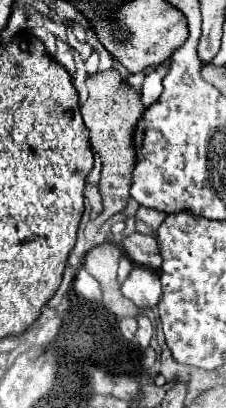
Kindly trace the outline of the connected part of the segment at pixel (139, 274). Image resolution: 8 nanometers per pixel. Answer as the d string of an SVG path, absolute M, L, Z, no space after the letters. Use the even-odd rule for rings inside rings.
M133 266L129 278L125 280L125 284L121 288L121 292L125 298L133 300L137 304L137 308L151 308L159 302L161 282L153 270Z

